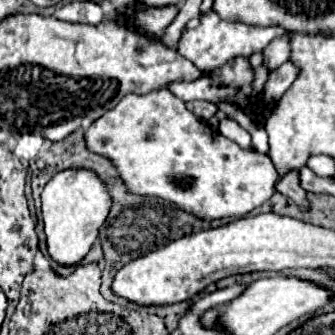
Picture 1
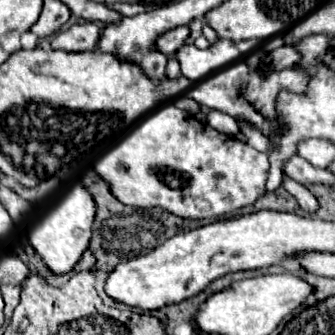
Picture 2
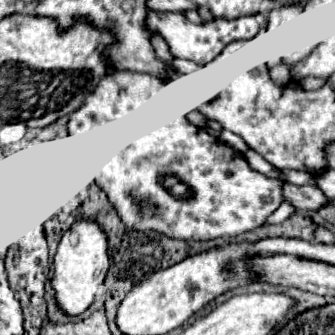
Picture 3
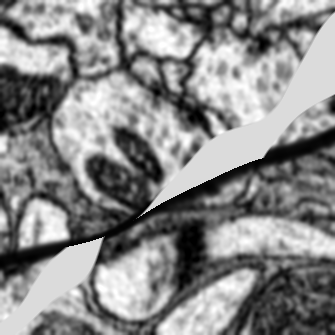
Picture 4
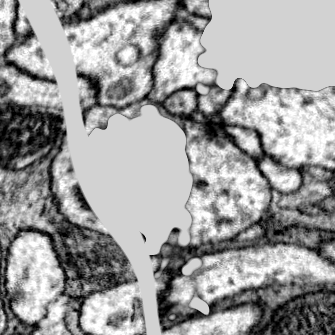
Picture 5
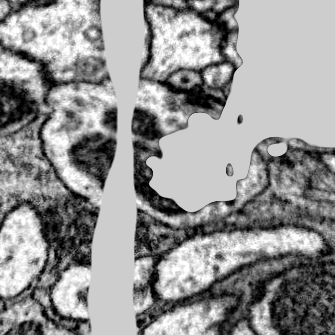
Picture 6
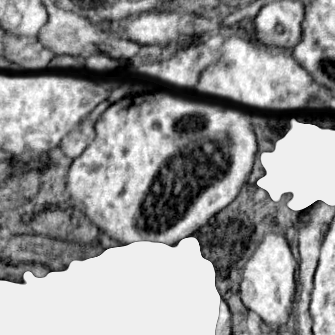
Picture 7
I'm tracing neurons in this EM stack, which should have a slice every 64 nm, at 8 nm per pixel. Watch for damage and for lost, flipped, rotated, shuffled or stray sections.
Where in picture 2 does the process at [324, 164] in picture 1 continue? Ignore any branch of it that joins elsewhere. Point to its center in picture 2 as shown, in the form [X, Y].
[318, 152]

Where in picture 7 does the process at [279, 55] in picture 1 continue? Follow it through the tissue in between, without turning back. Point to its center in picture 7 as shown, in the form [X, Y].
[17, 10]

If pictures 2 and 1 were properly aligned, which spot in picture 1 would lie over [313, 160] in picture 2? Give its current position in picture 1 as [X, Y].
[319, 172]

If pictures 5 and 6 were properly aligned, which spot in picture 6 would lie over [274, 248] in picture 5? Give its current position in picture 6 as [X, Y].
[277, 225]

